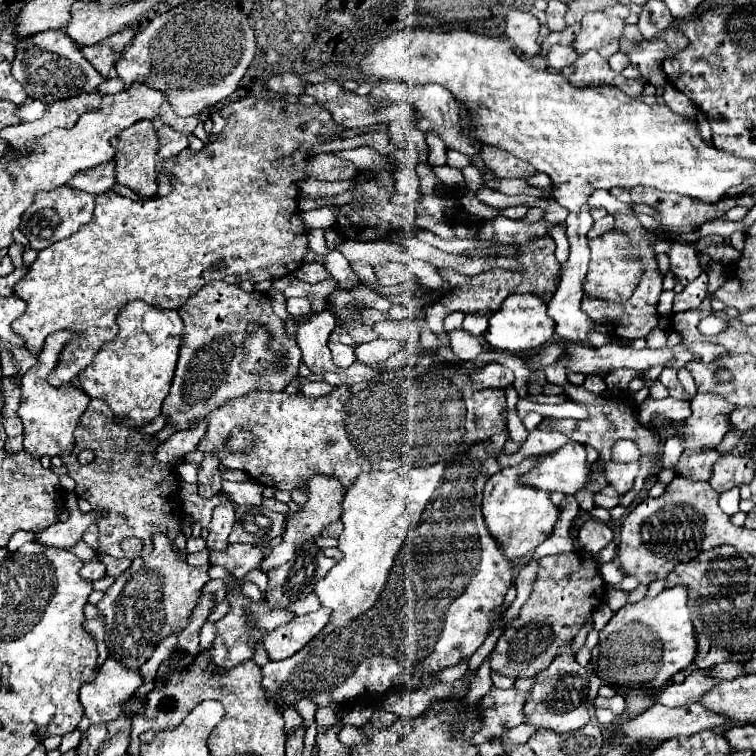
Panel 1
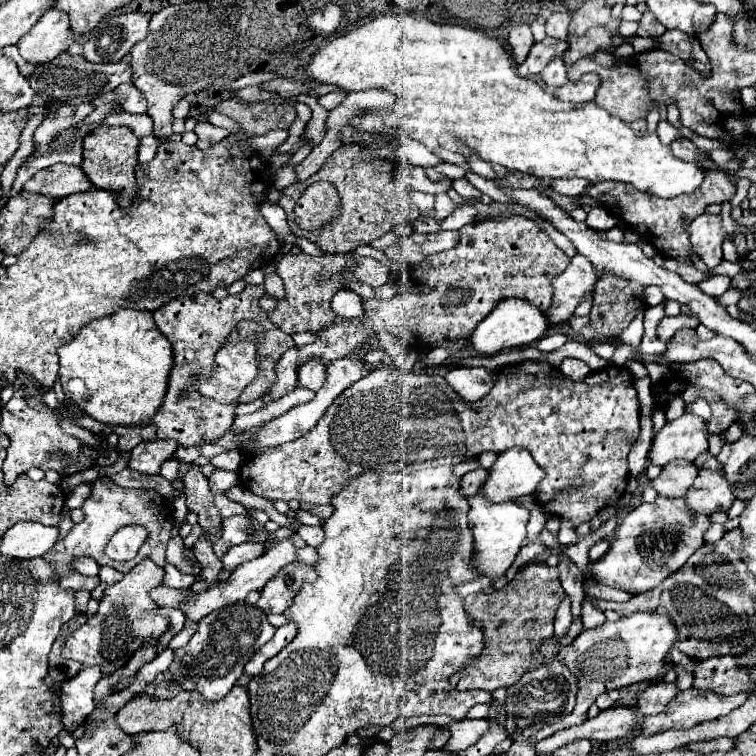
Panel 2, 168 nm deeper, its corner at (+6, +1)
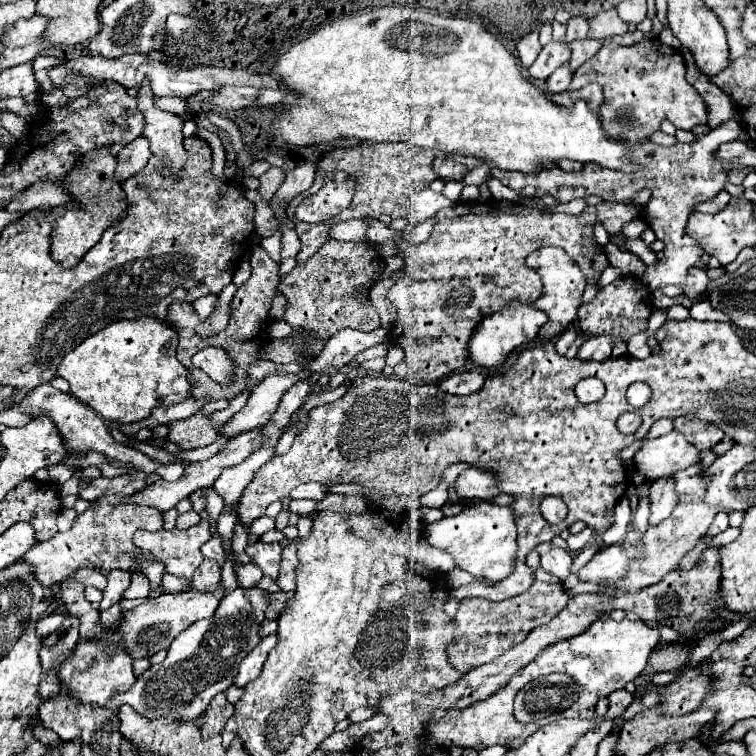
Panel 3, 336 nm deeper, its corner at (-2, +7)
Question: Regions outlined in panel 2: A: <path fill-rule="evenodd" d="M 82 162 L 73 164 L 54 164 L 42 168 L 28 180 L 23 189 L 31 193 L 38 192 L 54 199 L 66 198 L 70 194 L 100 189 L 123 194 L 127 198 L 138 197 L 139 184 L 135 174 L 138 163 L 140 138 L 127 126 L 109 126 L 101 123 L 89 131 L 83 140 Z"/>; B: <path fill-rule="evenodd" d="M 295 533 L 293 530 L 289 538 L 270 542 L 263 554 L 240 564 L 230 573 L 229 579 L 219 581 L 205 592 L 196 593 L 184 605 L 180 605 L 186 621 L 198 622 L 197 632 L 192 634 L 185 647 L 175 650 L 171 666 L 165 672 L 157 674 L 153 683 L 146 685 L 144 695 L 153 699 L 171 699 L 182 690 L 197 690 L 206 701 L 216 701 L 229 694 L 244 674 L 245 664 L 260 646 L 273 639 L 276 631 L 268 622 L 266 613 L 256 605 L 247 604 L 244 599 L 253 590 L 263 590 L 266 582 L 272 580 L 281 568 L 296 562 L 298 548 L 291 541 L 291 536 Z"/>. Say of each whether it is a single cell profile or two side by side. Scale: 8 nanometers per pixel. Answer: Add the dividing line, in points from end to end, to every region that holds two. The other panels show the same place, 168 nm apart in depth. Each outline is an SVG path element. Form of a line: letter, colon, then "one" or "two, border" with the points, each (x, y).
A: two, border (80, 164), (80, 167), (96, 188)
B: two, border (243, 601), (235, 601), (219, 609), (214, 609), (197, 621)

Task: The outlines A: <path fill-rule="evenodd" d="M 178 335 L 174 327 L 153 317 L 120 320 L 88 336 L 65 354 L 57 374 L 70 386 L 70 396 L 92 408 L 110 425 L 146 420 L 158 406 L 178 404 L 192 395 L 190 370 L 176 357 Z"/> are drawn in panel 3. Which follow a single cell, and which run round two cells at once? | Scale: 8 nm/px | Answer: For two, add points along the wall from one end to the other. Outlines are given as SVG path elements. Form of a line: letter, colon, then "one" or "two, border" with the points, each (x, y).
A: one

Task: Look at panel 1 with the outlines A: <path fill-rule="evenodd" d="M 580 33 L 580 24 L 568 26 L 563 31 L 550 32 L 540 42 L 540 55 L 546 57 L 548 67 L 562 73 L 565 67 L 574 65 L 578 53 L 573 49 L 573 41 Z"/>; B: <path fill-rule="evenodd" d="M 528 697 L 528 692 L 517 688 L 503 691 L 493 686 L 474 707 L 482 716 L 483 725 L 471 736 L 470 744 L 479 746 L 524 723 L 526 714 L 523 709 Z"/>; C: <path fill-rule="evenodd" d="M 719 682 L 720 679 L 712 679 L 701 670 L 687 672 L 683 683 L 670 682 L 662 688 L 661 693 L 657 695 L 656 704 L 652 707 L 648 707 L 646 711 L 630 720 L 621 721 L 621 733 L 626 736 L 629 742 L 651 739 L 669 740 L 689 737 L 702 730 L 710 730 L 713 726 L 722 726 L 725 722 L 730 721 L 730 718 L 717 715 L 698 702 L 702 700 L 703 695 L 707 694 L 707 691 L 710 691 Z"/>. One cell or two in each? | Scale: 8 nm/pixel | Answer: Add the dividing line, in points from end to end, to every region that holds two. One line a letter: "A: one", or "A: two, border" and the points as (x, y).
A: two, border (571, 46), (555, 44), (547, 52), (546, 56)
B: one
C: two, border (697, 702), (675, 707), (666, 706), (661, 703), (656, 704)

